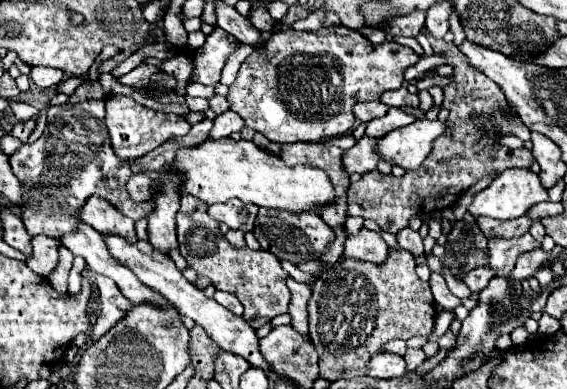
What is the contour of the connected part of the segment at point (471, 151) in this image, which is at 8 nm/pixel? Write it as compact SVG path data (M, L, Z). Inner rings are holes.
M428 36L434 52L446 54L446 64L454 66L452 78L456 84L444 86L444 102L442 106L450 110L448 114L448 132L440 136L434 144L434 154L428 158L430 166L422 170L410 170L404 176L382 174L378 170L362 174L362 178L348 188L348 216L362 216L364 220L374 220L380 230L398 234L408 226L410 216L420 212L438 212L456 204L456 200L470 190L484 176L496 178L500 172L508 168L530 168L534 158L528 148L506 148L498 140L504 136L528 136L530 130L524 128L524 122L518 116L508 112L508 102L504 100L504 92L500 92L498 84L492 84L488 76L468 64L468 58L452 44L444 40L432 40ZM508 112L508 114L504 114ZM444 154L444 160L442 160ZM450 162L450 166L448 166Z

